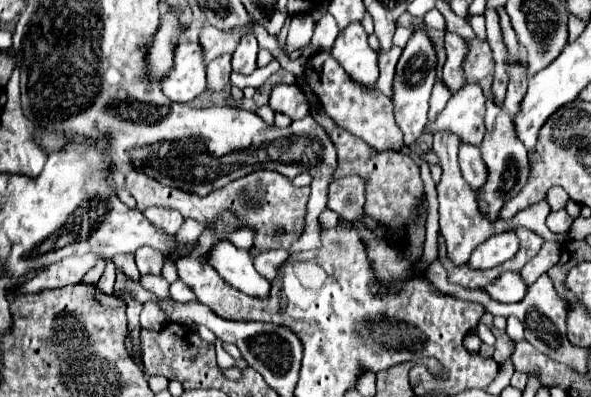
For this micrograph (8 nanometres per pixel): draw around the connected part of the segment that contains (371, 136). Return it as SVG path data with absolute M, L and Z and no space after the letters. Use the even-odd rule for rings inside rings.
M331 49L323 51L323 65L319 71L319 83L313 87L323 111L335 119L335 123L341 129L347 129L349 133L353 133L355 137L363 139L369 147L377 149L377 151L387 151L387 149L395 149L401 151L403 149L403 133L395 123L393 117L393 103L389 97L385 97L383 93L379 93L377 89L363 89L361 85L349 81L349 75L345 75L343 67L331 57Z

